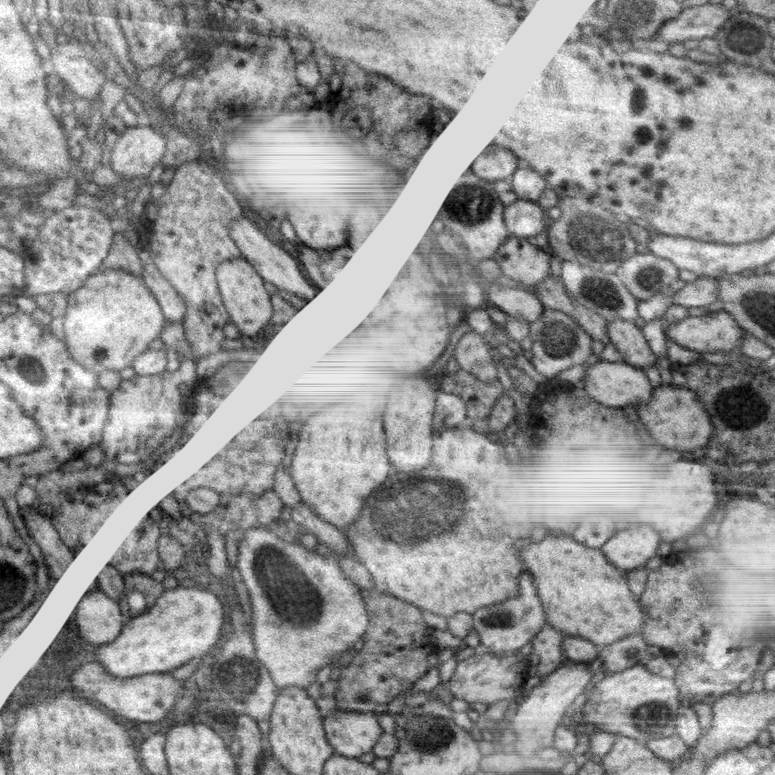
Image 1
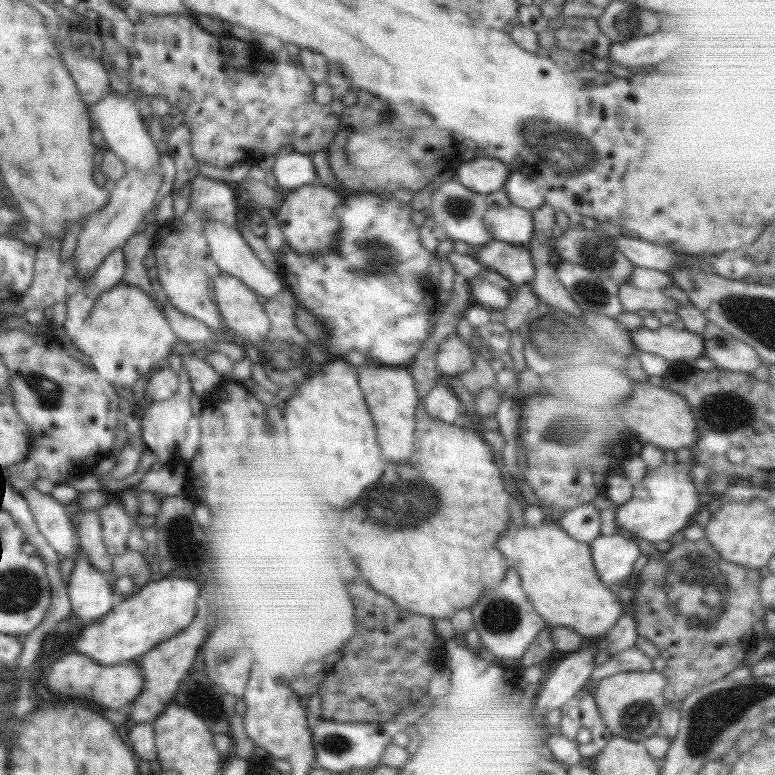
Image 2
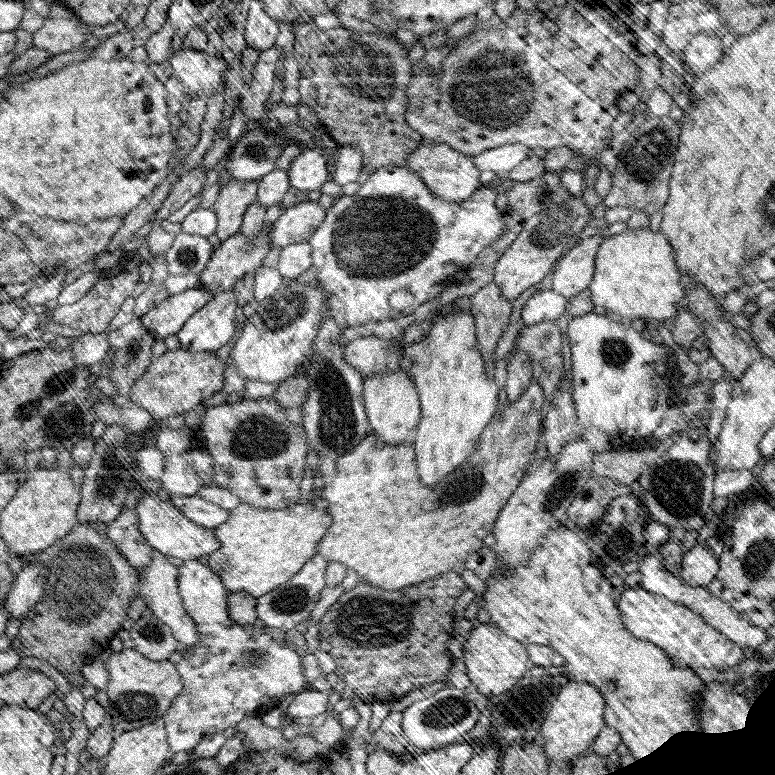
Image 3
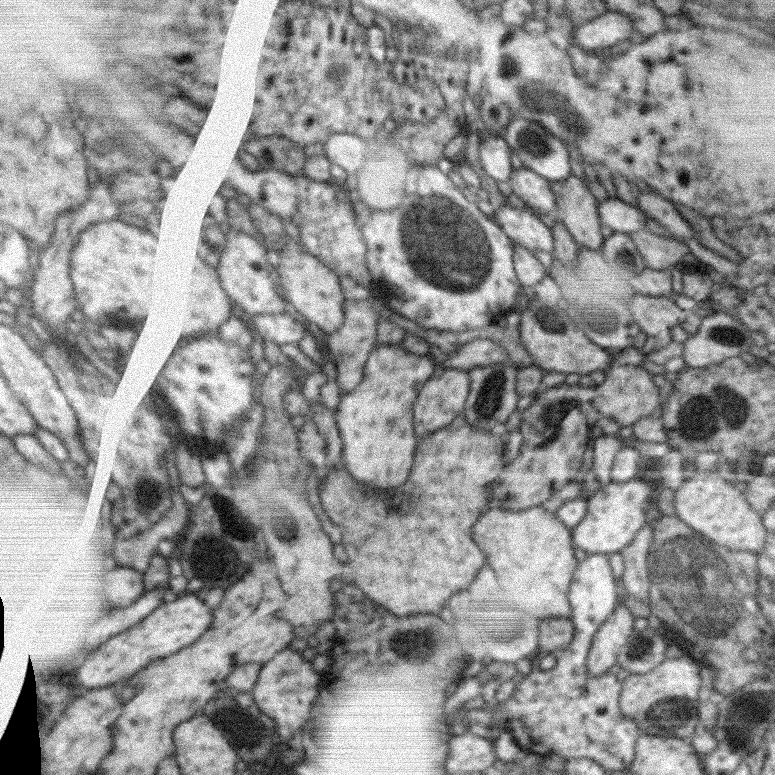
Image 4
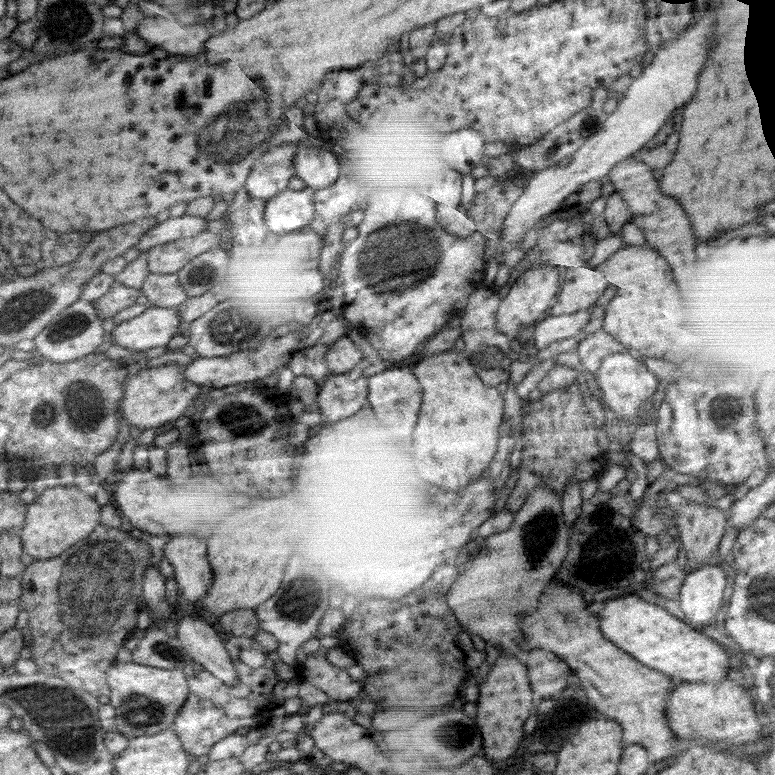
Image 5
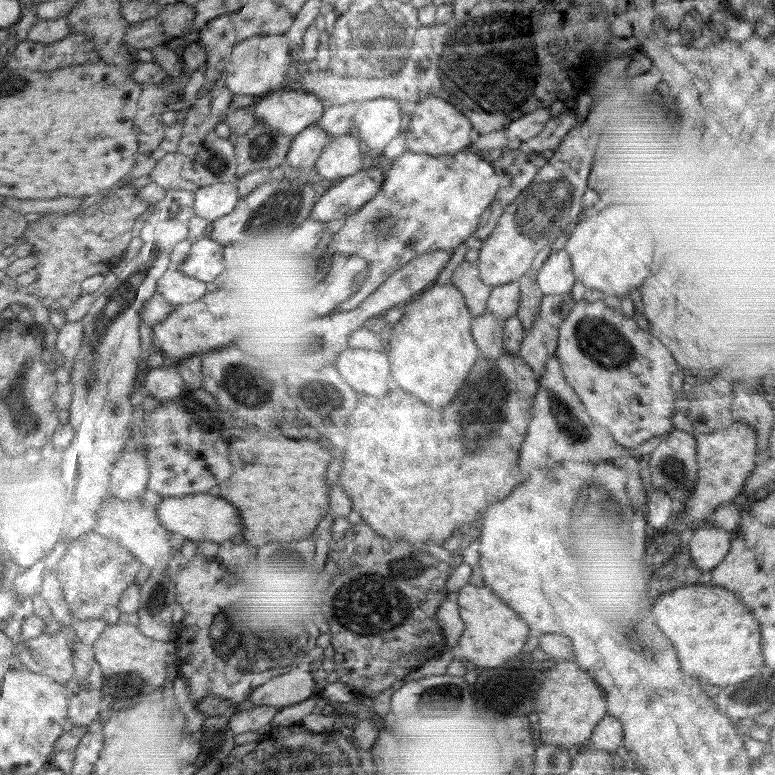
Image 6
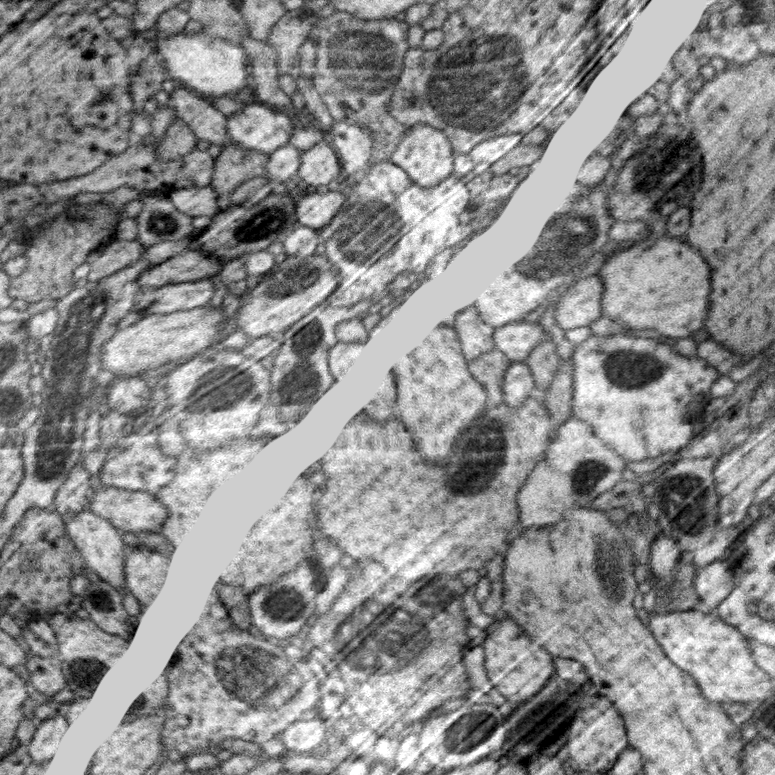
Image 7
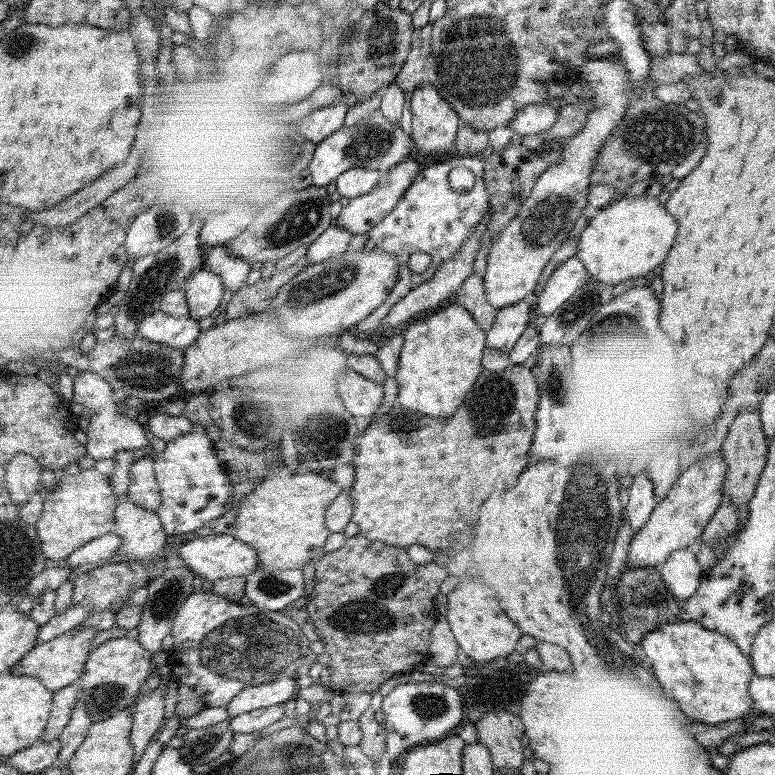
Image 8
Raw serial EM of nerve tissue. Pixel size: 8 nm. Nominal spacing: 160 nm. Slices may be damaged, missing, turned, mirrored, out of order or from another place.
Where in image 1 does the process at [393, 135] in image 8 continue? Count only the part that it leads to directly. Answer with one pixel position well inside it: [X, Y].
[523, 220]

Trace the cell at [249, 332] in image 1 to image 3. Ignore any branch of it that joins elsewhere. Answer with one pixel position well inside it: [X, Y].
[545, 235]

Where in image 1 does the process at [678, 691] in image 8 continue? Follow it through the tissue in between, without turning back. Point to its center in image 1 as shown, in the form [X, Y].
[185, 622]

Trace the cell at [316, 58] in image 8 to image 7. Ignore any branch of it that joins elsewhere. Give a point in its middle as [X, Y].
[216, 68]

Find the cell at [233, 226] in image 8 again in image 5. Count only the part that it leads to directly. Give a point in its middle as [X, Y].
[188, 226]

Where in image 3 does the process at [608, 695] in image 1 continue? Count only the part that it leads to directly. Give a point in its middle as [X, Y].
[140, 692]

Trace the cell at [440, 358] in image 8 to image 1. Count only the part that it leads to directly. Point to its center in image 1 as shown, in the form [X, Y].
[341, 454]

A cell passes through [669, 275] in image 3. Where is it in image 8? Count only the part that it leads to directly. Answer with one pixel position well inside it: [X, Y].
[628, 240]

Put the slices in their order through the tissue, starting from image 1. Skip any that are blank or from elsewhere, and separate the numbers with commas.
1, 2, 5, 4, 3, 7, 6, 8

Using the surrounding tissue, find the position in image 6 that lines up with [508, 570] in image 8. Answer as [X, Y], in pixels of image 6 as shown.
[513, 564]

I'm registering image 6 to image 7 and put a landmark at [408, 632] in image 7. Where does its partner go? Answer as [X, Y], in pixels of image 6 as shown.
[395, 600]

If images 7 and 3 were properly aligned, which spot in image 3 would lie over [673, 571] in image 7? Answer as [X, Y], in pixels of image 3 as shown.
[656, 555]

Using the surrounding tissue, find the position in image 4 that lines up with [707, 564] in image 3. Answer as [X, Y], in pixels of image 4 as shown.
[115, 579]

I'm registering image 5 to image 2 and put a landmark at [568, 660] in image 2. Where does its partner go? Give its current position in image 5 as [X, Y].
[228, 652]

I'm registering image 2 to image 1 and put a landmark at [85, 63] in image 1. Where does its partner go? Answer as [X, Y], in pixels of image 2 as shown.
[113, 87]

